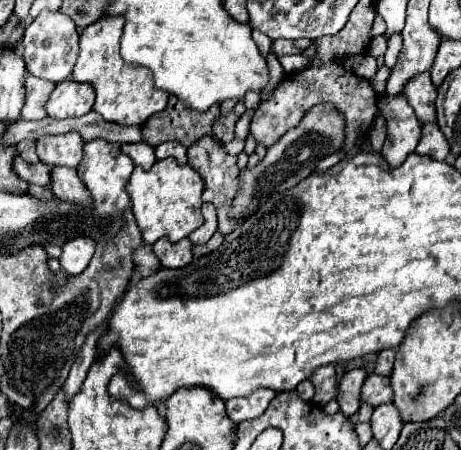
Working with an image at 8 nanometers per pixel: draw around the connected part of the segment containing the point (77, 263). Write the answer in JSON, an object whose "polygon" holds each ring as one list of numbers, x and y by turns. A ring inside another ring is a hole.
{"polygon":[[75,237,63,245,63,253,59,257,61,269,67,275,79,275,87,269,91,257,95,253,95,241,91,237]]}

